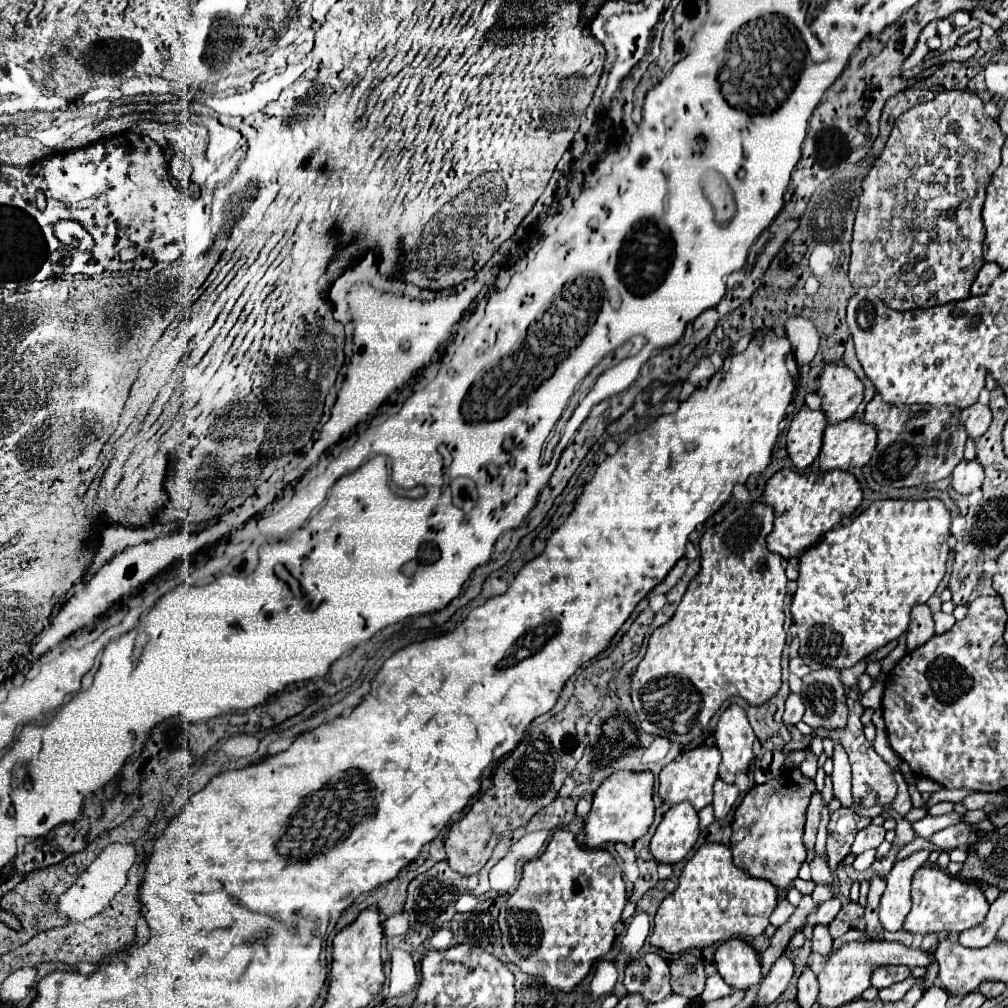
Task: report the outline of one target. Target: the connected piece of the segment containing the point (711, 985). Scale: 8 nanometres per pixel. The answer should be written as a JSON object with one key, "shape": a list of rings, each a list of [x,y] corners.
{"shape":[[[713,973],[707,977],[707,985],[705,985],[705,991],[701,993],[701,1001],[703,1003],[709,1003],[713,999],[719,999],[719,997],[725,997],[729,991],[729,985],[723,983],[723,977],[719,977],[719,973]]]}

